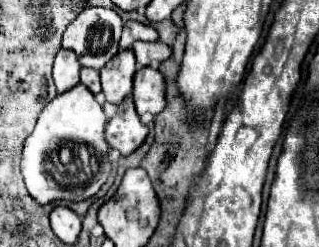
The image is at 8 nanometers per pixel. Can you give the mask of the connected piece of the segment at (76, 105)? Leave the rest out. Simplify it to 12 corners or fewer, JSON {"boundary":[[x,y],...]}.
{"boundary":[[82,83],[24,143],[28,193],[82,201],[110,175],[106,115]]}

